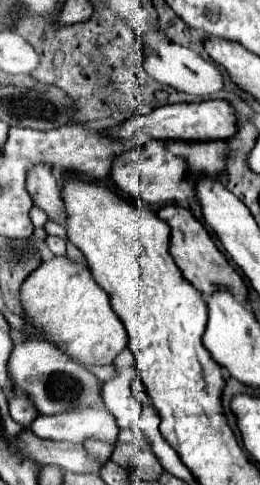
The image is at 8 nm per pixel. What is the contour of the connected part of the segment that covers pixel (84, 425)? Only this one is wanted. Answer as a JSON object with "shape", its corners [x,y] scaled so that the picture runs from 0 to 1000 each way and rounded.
{"shape":[[[400,837],[323,841],[323,849],[246,849],[231,858],[146,858],[115,882],[146,903],[285,915],[315,915],[331,903],[446,915],[454,899],[446,866]]]}

